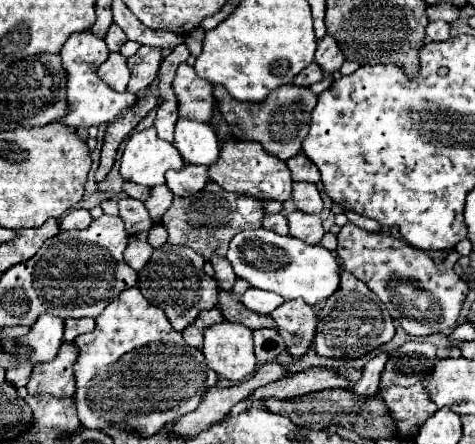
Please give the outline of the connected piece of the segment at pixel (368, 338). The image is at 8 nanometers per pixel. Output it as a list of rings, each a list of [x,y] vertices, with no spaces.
[[[341,271],[339,289],[325,301],[325,307],[319,311],[319,325],[315,333],[315,349],[323,357],[363,357],[375,347],[391,341],[395,335],[393,319],[383,309],[383,303],[363,281],[353,277],[347,271]]]

